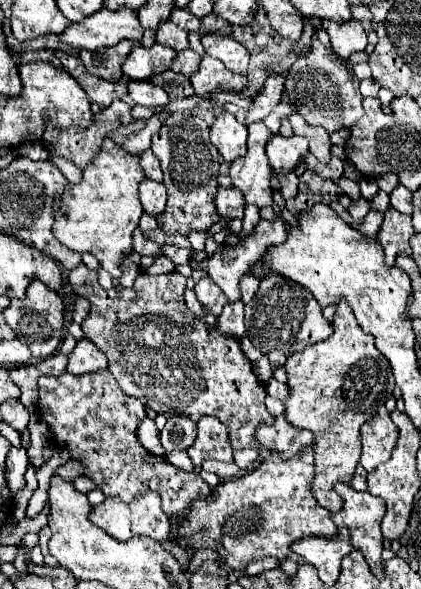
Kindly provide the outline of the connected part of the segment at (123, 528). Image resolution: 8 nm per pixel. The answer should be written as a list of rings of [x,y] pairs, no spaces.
[[[154,492],[142,494],[142,498],[138,498],[138,502],[132,502],[132,504],[124,504],[118,498],[106,498],[104,504],[94,506],[90,520],[120,542],[126,542],[134,536],[150,536],[158,542],[164,542],[170,536],[170,518],[164,514],[164,510],[160,506],[160,498]]]

